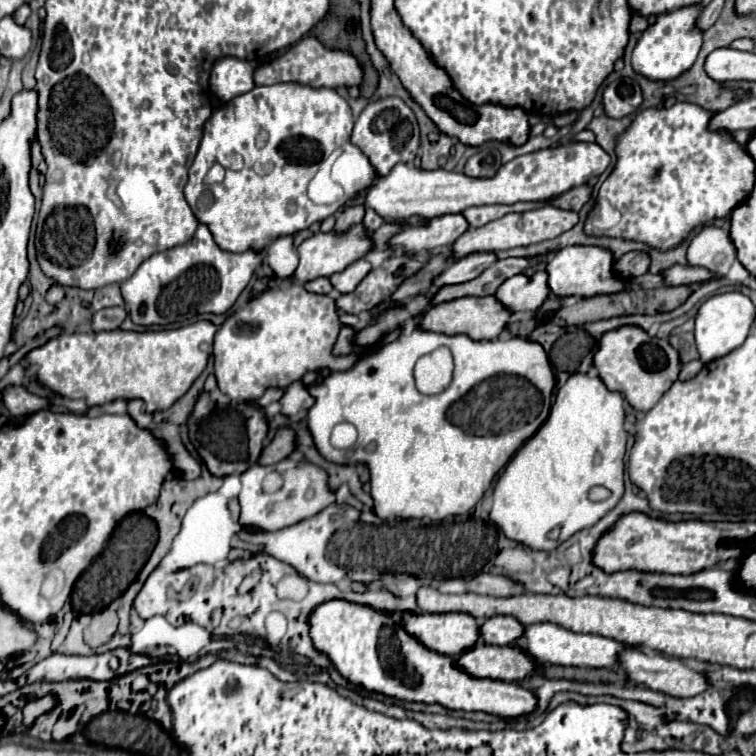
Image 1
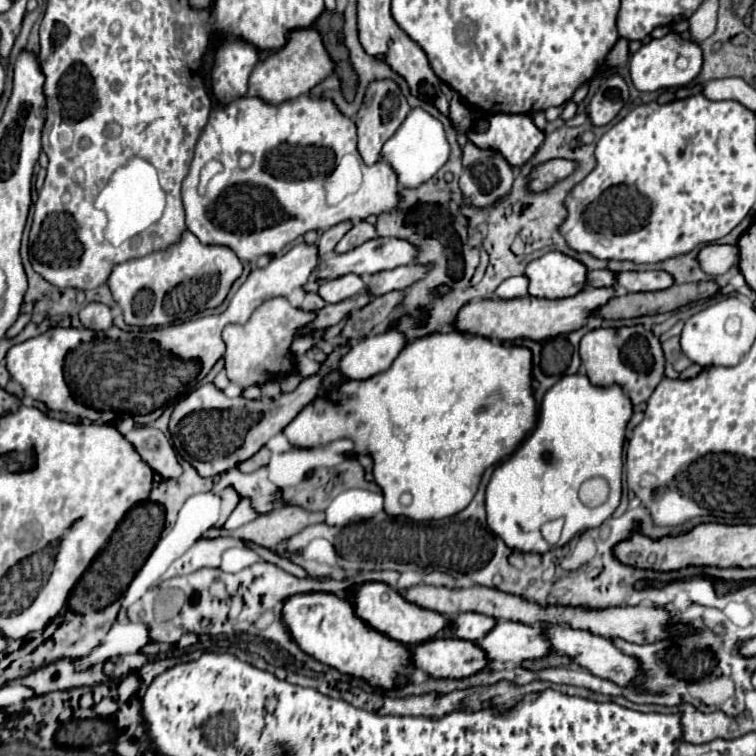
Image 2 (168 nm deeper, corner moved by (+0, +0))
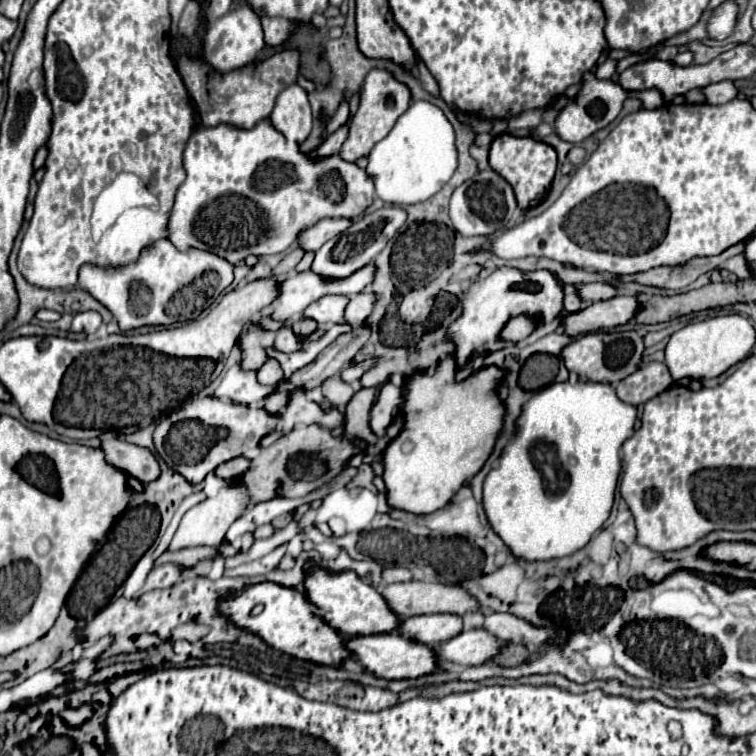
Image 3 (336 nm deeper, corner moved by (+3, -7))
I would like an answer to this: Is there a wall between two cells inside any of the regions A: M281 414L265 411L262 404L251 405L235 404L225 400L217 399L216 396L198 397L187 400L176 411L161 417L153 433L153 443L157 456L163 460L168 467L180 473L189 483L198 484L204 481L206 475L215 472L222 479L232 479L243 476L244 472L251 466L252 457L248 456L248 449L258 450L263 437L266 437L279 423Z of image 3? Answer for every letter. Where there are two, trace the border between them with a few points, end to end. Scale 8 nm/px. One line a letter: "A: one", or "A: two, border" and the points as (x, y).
A: two, border (247, 455), (235, 456), (222, 462), (215, 471)

